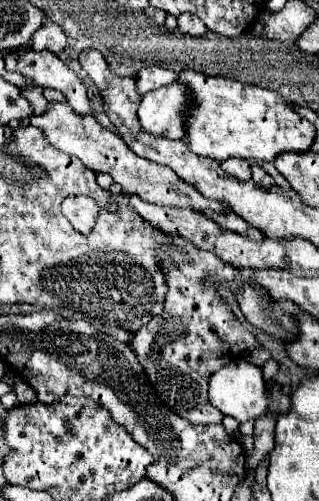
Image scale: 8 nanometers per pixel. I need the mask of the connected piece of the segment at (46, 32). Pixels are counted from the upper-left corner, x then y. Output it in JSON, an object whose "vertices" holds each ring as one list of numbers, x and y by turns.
{"vertices":[[46,20,36,32,34,32,34,50,48,50,52,54,60,54,60,50,66,46,66,34,62,28,50,20]]}

